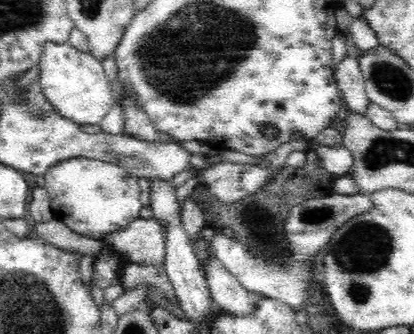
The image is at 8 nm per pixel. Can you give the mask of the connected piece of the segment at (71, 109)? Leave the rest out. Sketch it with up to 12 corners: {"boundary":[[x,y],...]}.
{"boundary":[[45,43],[44,96],[65,119],[97,125],[117,101],[100,60]]}

